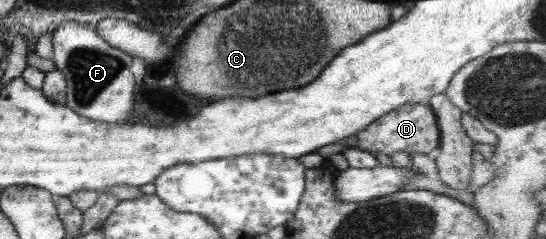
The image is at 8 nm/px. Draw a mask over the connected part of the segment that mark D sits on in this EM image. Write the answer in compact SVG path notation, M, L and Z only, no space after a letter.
M409 102L395 110L384 114L374 120L363 131L357 132L356 143L352 148L360 149L365 152L375 154L391 154L399 151L405 153L427 154L439 146L440 132L436 123L436 116L427 105Z

